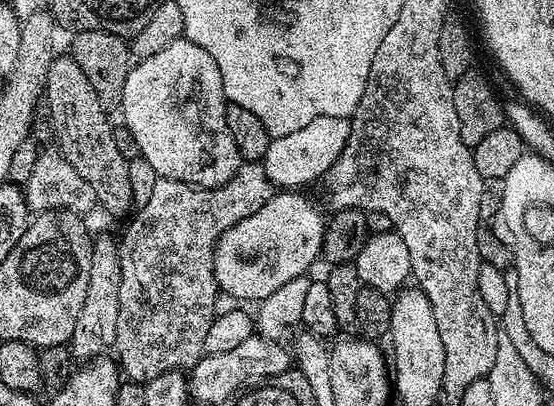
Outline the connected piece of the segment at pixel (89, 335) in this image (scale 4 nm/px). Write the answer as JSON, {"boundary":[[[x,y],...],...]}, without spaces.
{"boundary":[[[104,235],[95,240],[90,261],[90,285],[86,285],[86,301],[82,301],[82,313],[78,313],[78,325],[70,340],[73,360],[91,361],[103,356],[104,351],[116,342],[118,329],[118,289],[120,288],[120,248],[117,240]]]}

